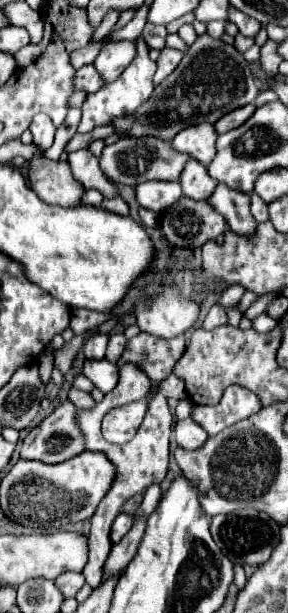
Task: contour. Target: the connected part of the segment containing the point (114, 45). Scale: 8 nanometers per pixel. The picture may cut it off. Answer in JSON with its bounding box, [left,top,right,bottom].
[95,40,137,82]

